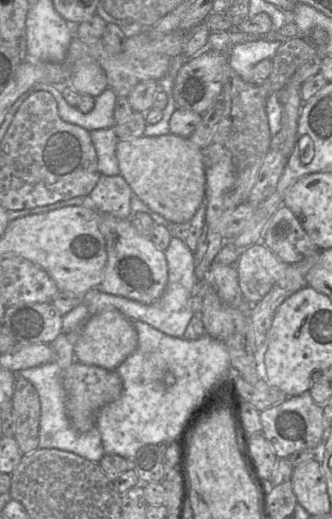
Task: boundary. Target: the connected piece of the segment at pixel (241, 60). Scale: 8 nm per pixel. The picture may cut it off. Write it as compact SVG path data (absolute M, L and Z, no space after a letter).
M267 33L259 38L240 43L227 54L229 66L247 83L252 83L252 69L263 59L272 59L283 42L267 40Z

